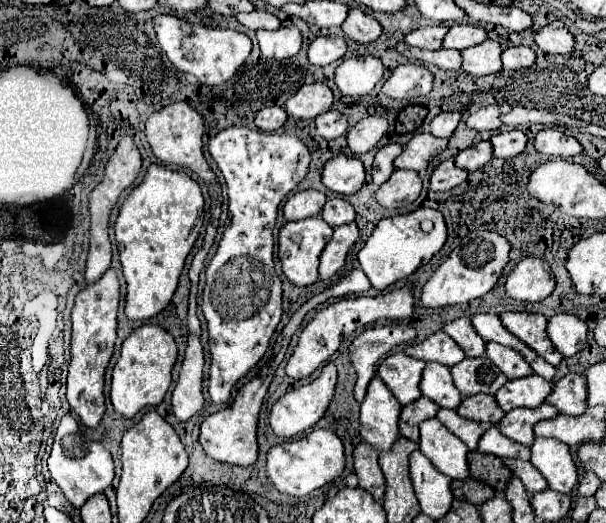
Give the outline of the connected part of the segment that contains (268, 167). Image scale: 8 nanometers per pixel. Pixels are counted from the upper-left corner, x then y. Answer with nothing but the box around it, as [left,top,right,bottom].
[202,126,310,404]

